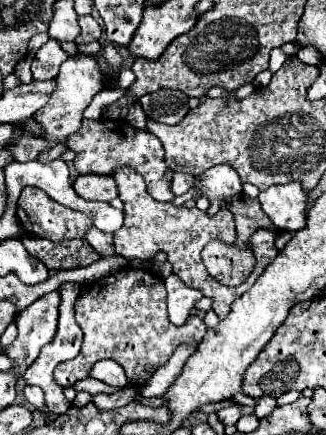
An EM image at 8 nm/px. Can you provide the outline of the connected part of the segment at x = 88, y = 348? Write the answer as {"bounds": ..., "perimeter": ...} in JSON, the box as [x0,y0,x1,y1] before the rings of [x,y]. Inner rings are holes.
{"bounds":[54,266,206,388],"perimeter":[[[132,266],[82,286],[74,312],[76,322],[84,332],[84,342],[74,360],[56,366],[54,378],[60,388],[74,386],[78,380],[86,378],[92,366],[102,358],[118,362],[126,370],[128,384],[144,386],[152,374],[170,360],[180,344],[196,346],[206,332],[204,318],[196,314],[190,314],[182,326],[172,324],[168,320],[166,288],[162,278],[152,270],[134,270]]]}

